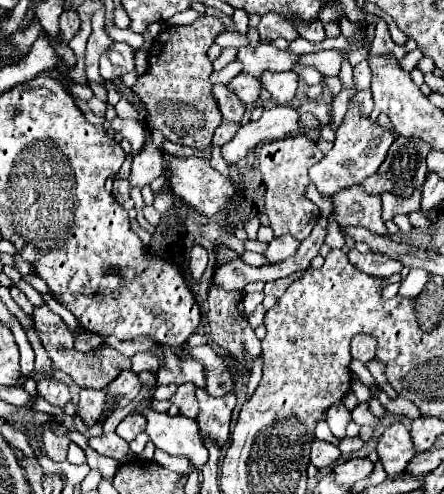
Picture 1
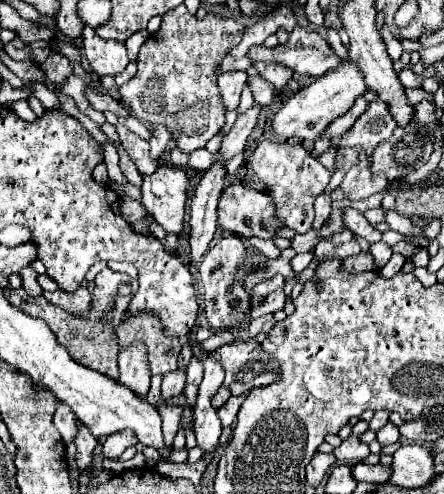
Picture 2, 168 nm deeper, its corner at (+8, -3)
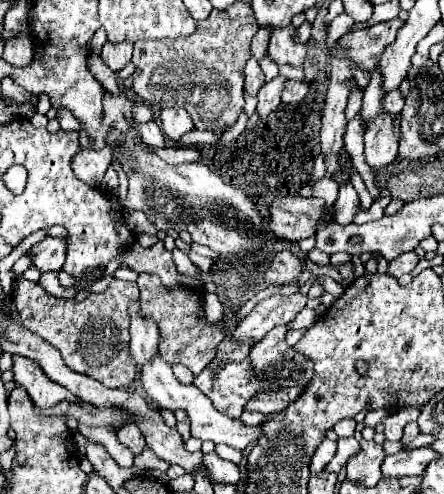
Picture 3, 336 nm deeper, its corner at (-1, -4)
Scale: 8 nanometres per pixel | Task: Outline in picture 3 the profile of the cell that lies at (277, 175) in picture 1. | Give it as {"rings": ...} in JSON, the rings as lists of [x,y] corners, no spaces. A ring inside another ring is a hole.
{"rings":[[[332,177],[318,179],[316,183],[312,183],[312,197],[324,199],[324,207],[330,209],[338,197],[338,183]]]}

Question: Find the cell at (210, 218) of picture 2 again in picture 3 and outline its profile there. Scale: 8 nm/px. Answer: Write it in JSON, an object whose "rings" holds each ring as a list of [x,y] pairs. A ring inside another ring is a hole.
{"rings":[[[278,75],[270,83],[262,85],[262,89],[258,91],[258,105],[256,105],[258,117],[266,117],[268,113],[272,113],[280,105],[280,89],[282,89],[284,81],[286,81],[286,77]]]}

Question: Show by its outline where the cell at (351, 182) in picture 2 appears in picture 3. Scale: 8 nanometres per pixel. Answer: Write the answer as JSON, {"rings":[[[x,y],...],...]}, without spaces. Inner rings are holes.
{"rings":[[[380,113],[376,121],[370,123],[364,135],[364,157],[372,171],[382,171],[396,159],[396,137],[398,131],[392,129],[392,117],[388,113]]]}

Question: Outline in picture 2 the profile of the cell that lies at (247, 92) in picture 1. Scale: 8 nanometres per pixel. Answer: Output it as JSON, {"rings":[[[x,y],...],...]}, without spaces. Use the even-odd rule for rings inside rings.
{"rings":[[[249,76],[249,86],[253,88],[255,104],[259,106],[267,106],[279,96],[279,92],[275,92],[275,88],[271,88],[271,84],[267,84],[267,80],[263,80],[261,76]]]}

